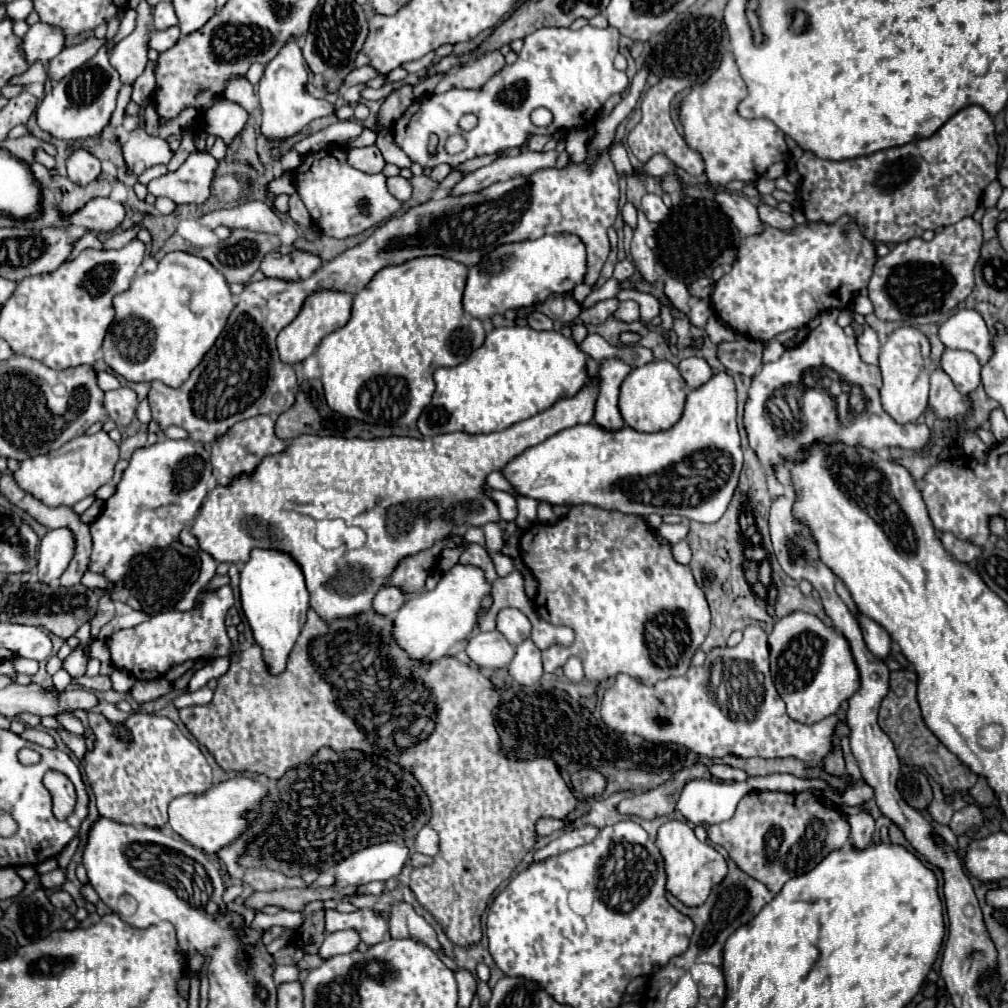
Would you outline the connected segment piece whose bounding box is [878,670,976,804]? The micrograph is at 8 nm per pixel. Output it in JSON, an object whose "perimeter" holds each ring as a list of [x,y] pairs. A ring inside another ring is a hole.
{"perimeter":[[[914,670],[890,672],[890,688],[896,688],[896,692],[890,690],[890,694],[880,704],[880,714],[878,714],[880,728],[890,736],[900,762],[904,766],[926,768],[930,778],[942,788],[946,802],[952,804],[958,792],[966,792],[976,784],[976,776],[926,728],[916,700],[916,672]],[[958,778],[960,778],[960,786],[958,786]]]}

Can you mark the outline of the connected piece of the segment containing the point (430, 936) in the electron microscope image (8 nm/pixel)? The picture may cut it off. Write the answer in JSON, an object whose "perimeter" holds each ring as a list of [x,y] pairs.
{"perimeter":[[[406,902],[394,904],[388,922],[390,922],[392,938],[410,938],[410,940],[424,942],[434,952],[442,950],[434,928],[422,916],[418,916],[410,904],[406,904]]]}

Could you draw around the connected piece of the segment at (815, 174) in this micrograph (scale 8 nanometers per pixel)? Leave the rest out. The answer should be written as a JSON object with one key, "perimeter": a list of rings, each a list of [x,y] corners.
{"perimeter":[[[968,106],[954,114],[934,136],[874,152],[870,156],[832,162],[814,158],[812,152],[804,152],[798,160],[798,172],[802,174],[798,196],[802,200],[804,216],[810,222],[834,224],[838,218],[850,216],[870,242],[898,244],[922,236],[926,230],[950,226],[966,216],[972,216],[980,204],[984,188],[998,176],[996,160],[998,142],[994,138],[994,122],[990,114],[982,106]]]}

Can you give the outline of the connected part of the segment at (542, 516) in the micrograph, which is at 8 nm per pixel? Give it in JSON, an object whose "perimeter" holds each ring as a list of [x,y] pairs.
{"perimeter":[[[542,502],[537,509],[537,519],[542,523],[554,524],[559,518],[554,514],[550,504]]]}

